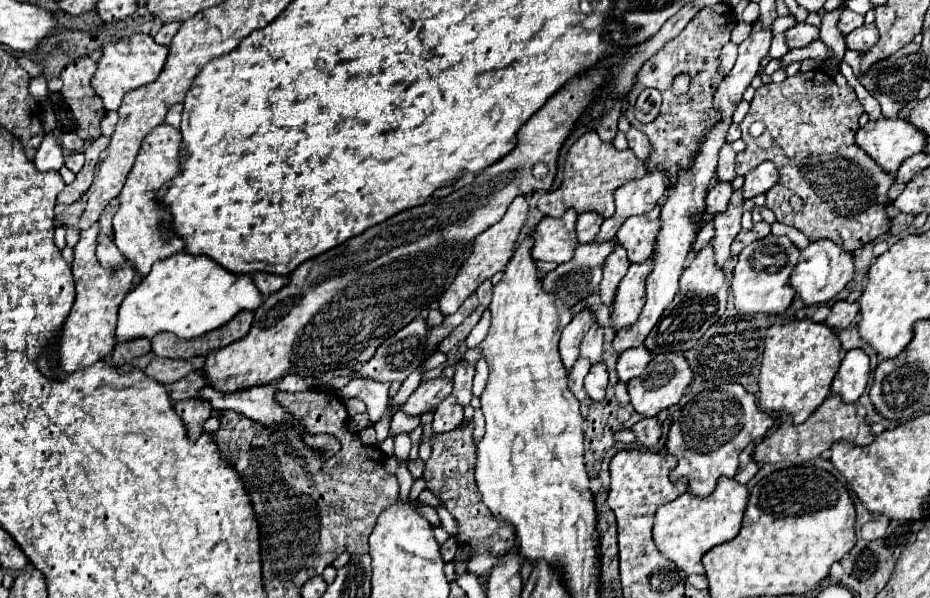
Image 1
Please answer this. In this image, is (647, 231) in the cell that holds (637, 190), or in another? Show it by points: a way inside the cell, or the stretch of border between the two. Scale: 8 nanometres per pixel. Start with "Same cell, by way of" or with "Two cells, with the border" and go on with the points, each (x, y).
Two cells, with the border (615, 239), (619, 228), (625, 223), (625, 220), (628, 220), (631, 216), (650, 212), (655, 206), (661, 204)

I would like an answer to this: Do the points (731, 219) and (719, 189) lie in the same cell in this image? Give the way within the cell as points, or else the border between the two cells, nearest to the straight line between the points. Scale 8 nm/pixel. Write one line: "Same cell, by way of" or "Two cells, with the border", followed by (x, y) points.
Two cells, with the border (711, 219), (712, 217), (715, 217), (717, 214), (722, 214), (725, 210), (727, 210), (728, 203), (731, 201), (732, 195), (735, 193), (735, 190)

